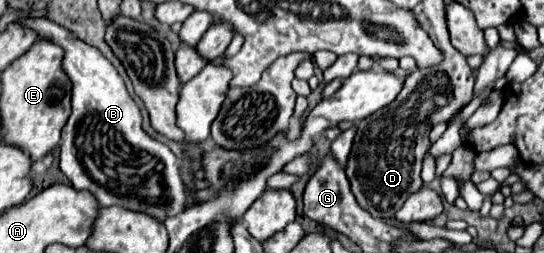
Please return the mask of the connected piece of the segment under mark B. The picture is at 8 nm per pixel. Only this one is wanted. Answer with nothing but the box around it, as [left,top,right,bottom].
[17,16,187,220]

